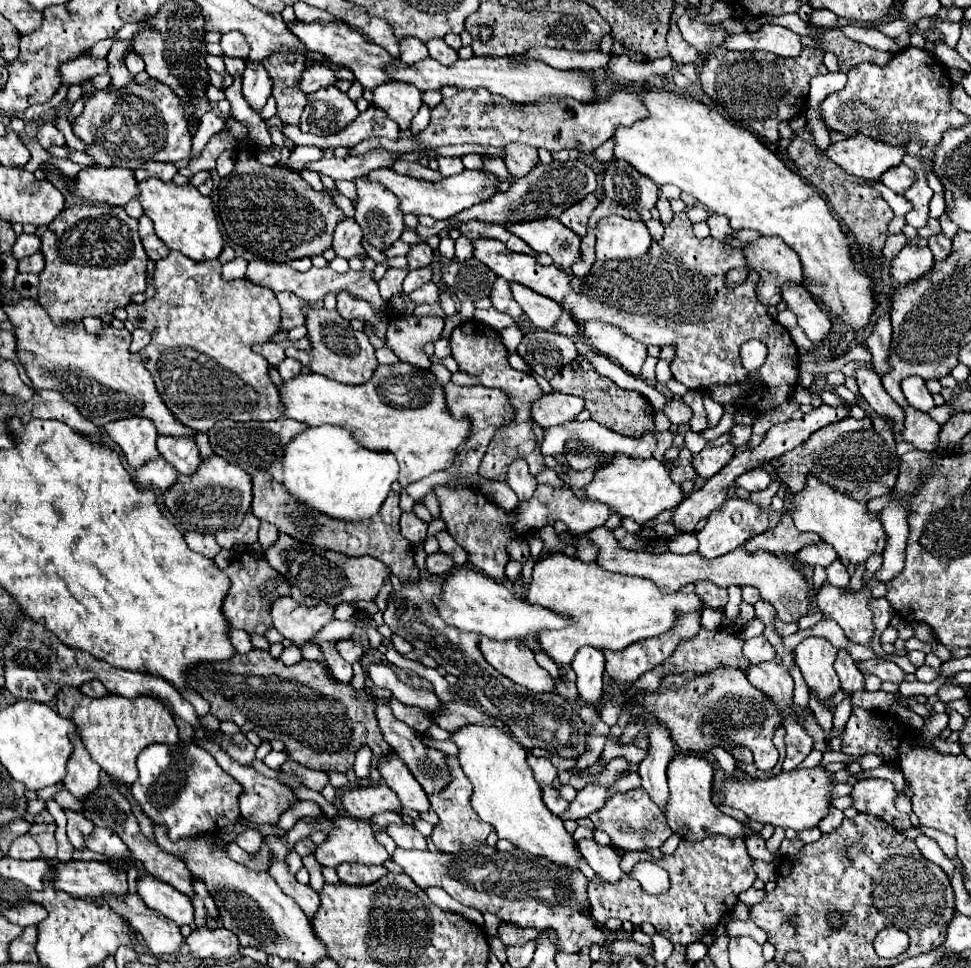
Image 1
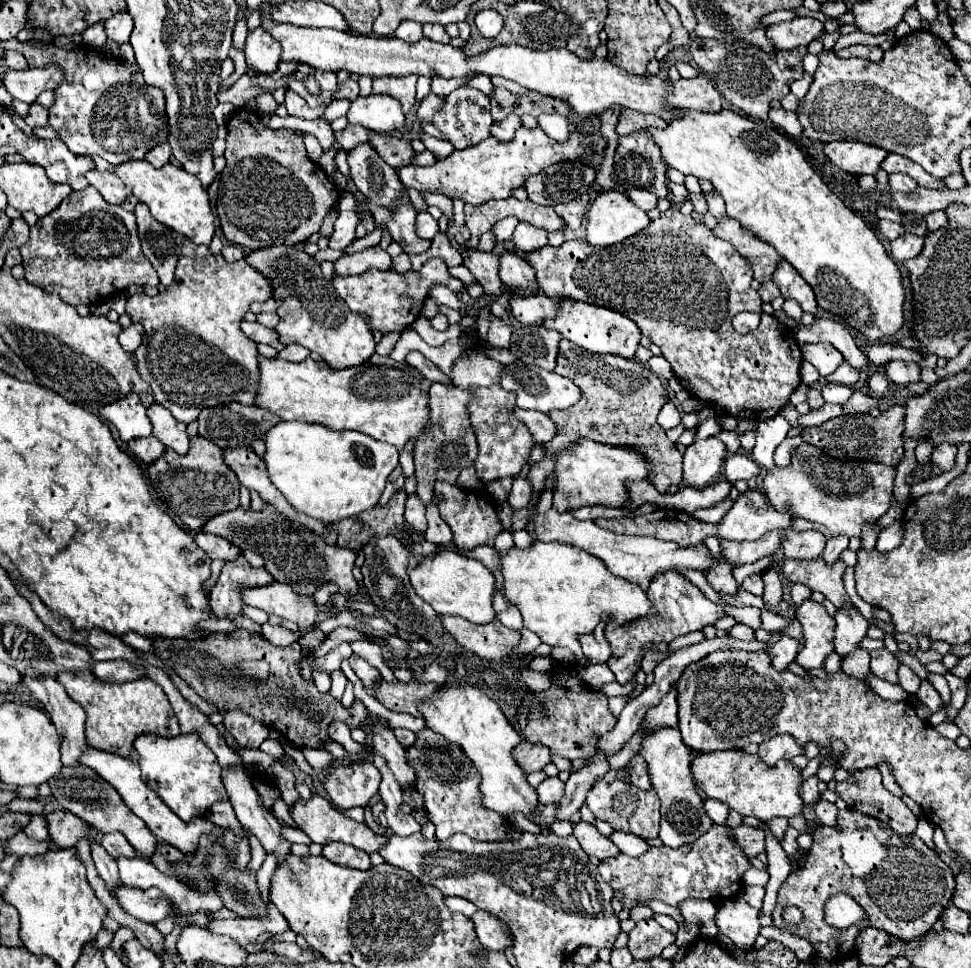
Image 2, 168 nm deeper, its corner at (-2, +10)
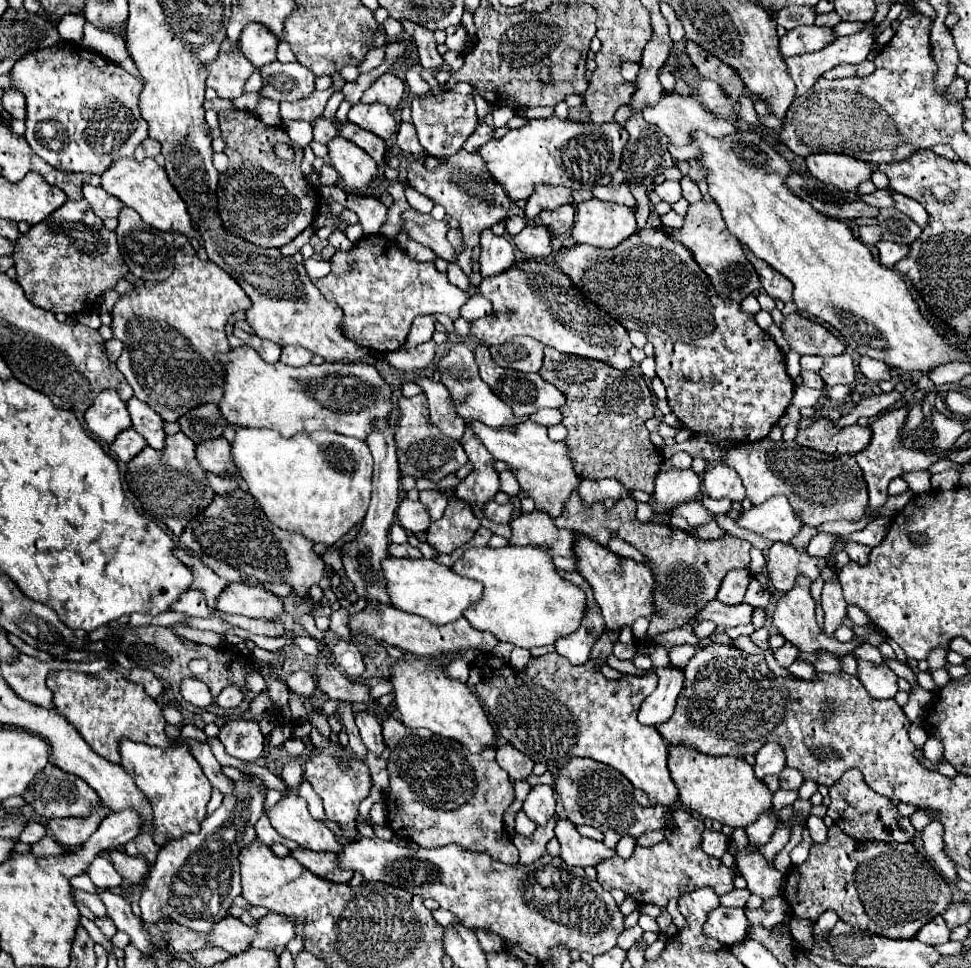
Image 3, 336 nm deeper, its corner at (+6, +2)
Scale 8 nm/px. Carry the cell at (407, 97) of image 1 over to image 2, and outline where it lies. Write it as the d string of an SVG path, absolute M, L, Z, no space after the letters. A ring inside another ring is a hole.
M376 77L372 93L384 93L402 103L402 111L408 113L416 103L416 77Z

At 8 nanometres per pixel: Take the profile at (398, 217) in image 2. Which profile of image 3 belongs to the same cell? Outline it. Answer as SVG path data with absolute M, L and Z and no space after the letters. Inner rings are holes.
M320 187L322 199L334 199L340 205L344 205L346 209L354 211L360 219L360 225L364 229L366 237L376 237L380 235L380 227L388 217L388 207L376 199L376 197L364 197L364 195L354 195L354 193L346 193L340 187Z

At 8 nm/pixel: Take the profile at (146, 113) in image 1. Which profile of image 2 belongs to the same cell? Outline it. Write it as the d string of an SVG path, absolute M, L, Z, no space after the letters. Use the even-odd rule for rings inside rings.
M16 37L2 43L4 49L18 51L26 57L32 67L46 67L46 65L60 65L64 71L64 81L54 89L54 105L50 111L50 127L58 133L58 139L76 155L98 155L112 165L120 165L122 161L130 159L144 159L144 155L160 145L168 137L168 121L166 121L166 103L160 89L150 89L144 85L142 75L138 73L136 65L124 65L120 59L110 59L110 53L92 49L92 47L76 47L76 49L60 49L56 45L32 39L20 43Z

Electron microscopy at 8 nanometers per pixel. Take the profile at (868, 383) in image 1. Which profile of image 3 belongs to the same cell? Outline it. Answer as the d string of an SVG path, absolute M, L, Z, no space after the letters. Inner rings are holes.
M798 313L784 317L782 333L790 345L790 351L796 351L798 355L830 357L844 353L844 345L838 337L834 337L820 323L804 319Z

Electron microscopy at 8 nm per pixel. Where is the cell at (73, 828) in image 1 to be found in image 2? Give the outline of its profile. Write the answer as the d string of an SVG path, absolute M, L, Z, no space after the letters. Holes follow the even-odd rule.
M92 841L92 859L96 863L96 869L98 869L98 875L104 879L106 887L110 891L114 891L118 885L120 885L120 877L118 877L118 867L114 865L114 857L110 857L106 853L106 849L102 849L100 843Z

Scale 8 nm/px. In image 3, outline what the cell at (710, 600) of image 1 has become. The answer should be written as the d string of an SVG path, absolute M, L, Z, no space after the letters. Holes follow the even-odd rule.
M746 569L730 571L724 577L724 581L722 581L720 589L718 589L716 599L722 601L722 603L726 603L726 605L738 605L738 603L742 603L744 591L748 587L748 581L750 581L750 573Z

